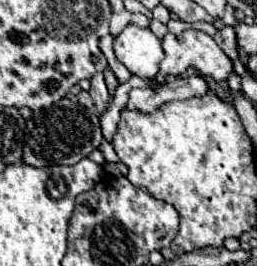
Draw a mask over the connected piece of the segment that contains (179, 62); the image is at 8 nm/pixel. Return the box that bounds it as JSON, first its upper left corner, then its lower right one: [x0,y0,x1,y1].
[161,28,233,82]

